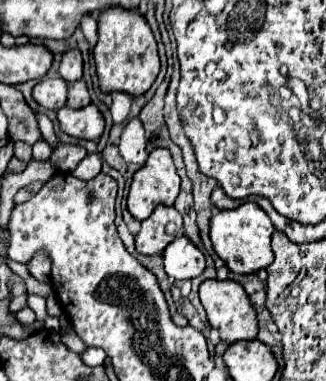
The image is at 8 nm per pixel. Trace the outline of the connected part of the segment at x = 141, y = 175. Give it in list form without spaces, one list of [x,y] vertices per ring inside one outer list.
[[[166,148],[150,152],[144,168],[134,174],[128,192],[128,212],[136,220],[146,220],[158,204],[172,206],[180,192],[180,176],[176,174],[172,156]]]

